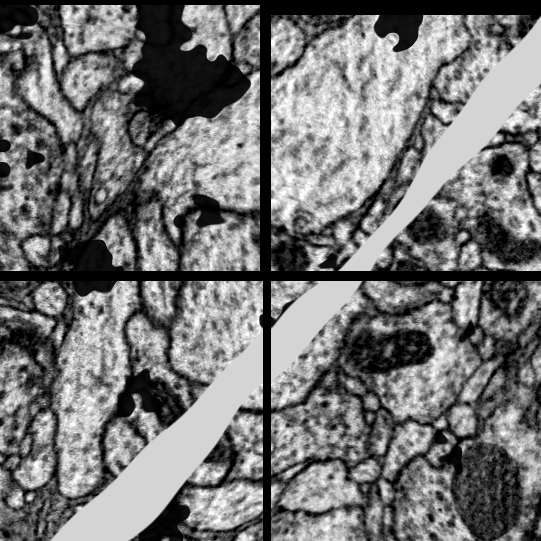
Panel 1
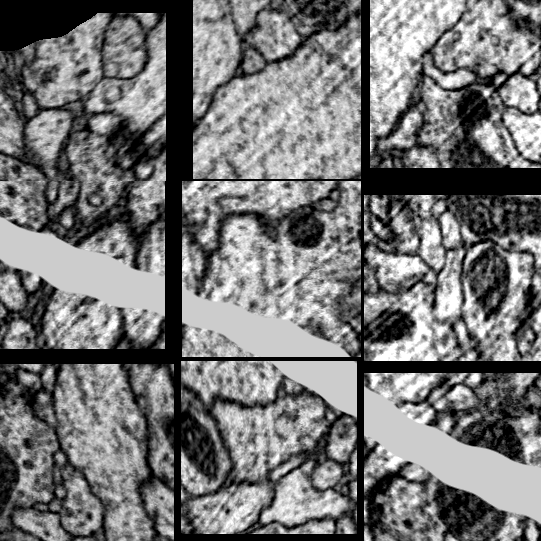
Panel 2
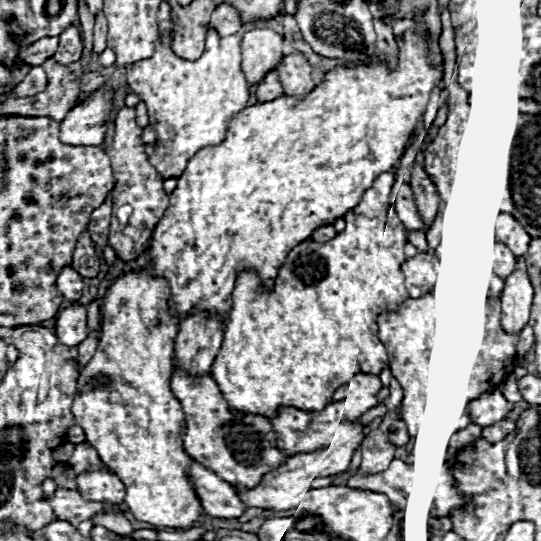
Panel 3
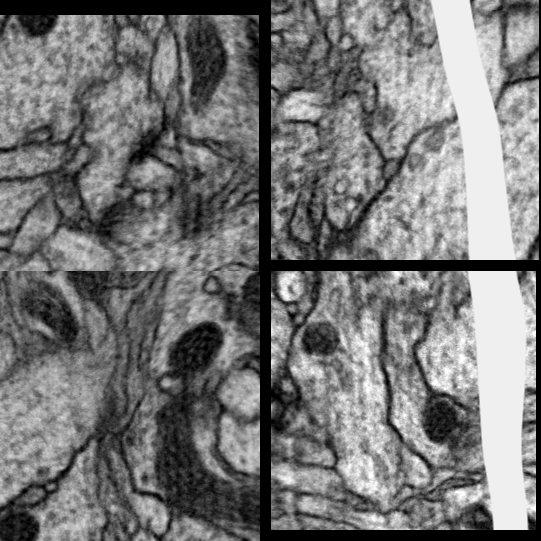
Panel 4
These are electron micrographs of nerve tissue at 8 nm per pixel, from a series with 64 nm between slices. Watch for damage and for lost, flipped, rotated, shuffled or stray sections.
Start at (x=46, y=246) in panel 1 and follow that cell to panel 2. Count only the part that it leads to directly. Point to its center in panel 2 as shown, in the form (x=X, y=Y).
(x=9, y=289)

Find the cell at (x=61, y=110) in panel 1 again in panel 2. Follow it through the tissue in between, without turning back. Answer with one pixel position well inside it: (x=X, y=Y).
(x=3, y=134)

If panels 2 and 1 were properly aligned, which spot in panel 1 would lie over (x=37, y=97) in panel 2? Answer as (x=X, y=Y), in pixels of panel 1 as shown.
(x=75, y=36)

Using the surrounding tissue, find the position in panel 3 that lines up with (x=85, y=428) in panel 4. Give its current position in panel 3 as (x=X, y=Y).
(x=379, y=161)

